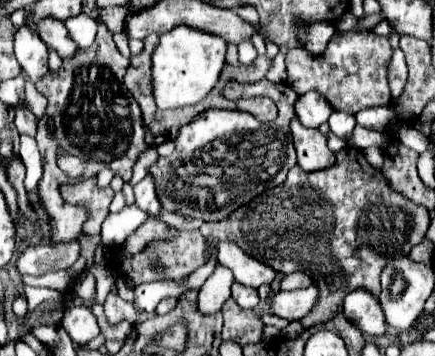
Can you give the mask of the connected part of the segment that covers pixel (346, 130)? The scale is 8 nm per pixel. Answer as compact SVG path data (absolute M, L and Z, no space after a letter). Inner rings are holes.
M334 110L332 116L328 118L328 124L330 124L330 130L340 136L340 138L348 138L348 134L354 130L356 126L356 120L354 120L354 114L348 114L348 112L338 112Z

